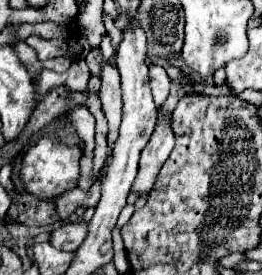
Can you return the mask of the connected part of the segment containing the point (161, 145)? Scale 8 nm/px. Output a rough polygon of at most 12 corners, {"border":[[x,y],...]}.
{"border":[[171,113],[157,119],[141,151],[133,191],[151,191],[175,145]]}

